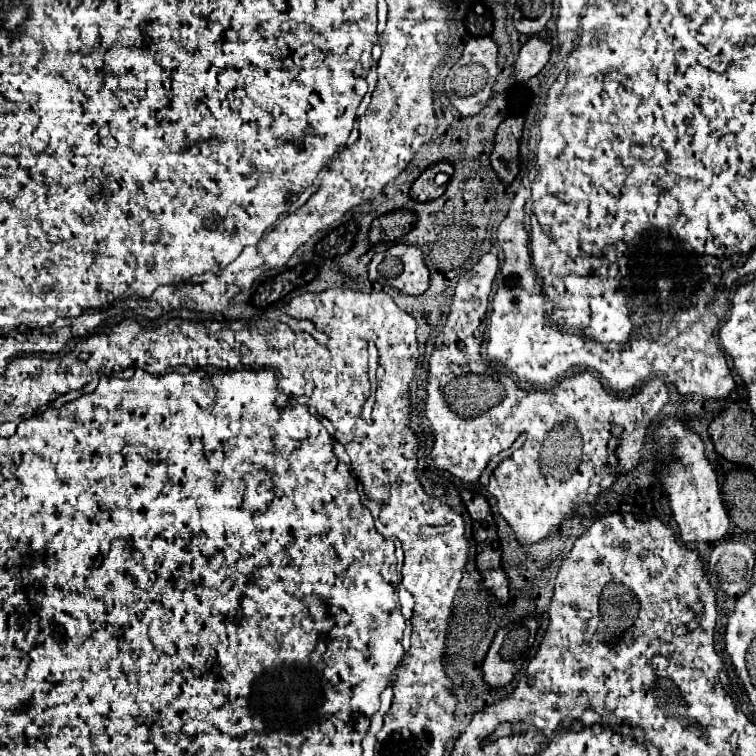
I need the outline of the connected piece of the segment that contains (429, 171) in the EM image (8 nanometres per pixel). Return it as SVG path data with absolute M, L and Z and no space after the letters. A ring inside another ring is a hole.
M438 162L438 164L432 164L430 168L426 168L420 178L414 182L414 186L410 188L410 198L416 200L416 202L430 202L438 196L444 194L444 186L436 186L434 184L434 176L438 172L446 172L446 174L452 174L452 166L450 162Z

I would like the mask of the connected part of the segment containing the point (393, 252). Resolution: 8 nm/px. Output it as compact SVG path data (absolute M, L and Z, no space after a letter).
M396 244L372 258L368 278L374 284L396 288L404 294L424 294L428 288L428 268L416 246Z

